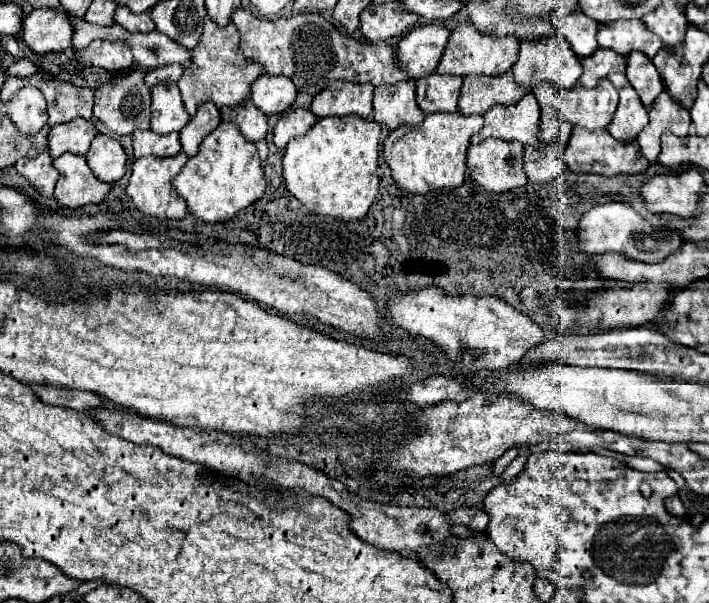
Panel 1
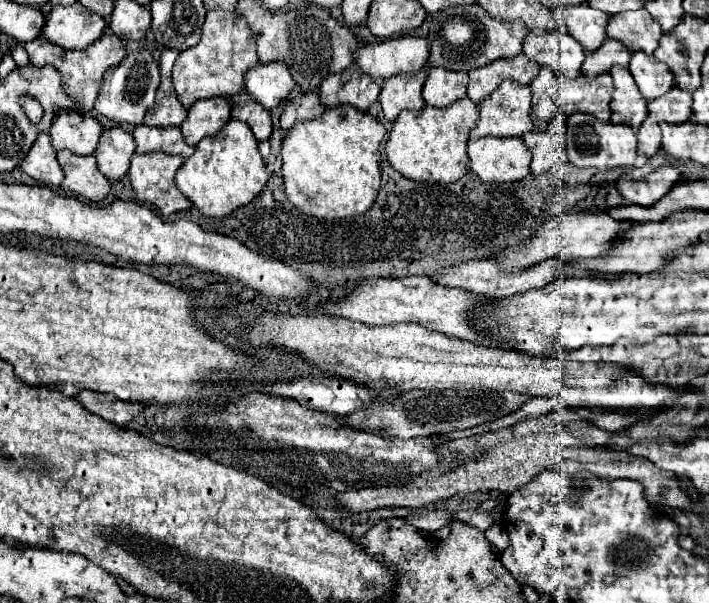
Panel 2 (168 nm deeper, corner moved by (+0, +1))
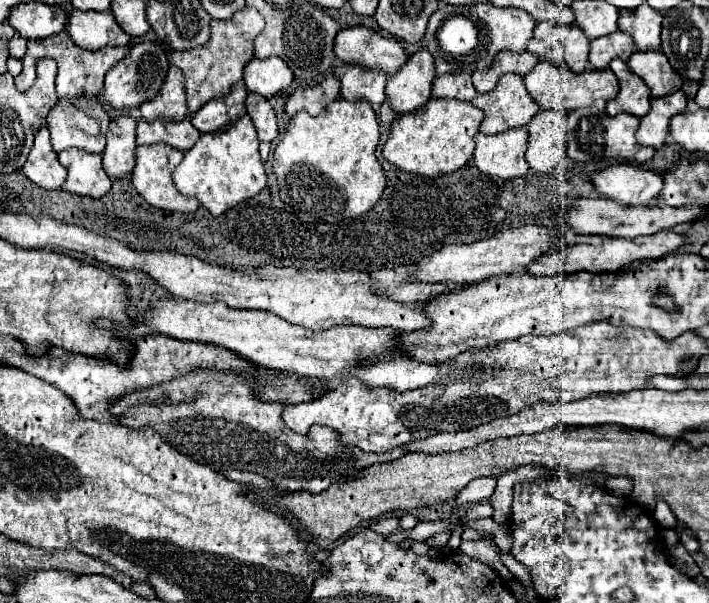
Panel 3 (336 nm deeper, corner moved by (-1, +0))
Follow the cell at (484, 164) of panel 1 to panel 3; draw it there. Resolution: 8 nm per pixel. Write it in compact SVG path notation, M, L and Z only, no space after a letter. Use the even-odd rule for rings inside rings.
M512 128L502 134L476 134L474 164L482 174L498 176L502 180L526 176L528 164L524 154L528 150L526 128Z

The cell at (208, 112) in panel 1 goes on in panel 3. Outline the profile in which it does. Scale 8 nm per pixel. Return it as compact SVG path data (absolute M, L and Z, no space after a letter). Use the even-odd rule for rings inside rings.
M238 82L238 86L234 86L230 94L222 98L212 98L196 114L190 114L192 126L202 134L222 130L224 126L232 124L234 120L246 114L246 108L244 108L246 96L248 96L248 90L244 82Z

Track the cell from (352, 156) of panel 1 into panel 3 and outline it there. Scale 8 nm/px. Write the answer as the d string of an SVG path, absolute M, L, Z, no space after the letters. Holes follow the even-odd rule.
M338 98L318 116L298 112L274 150L276 186L282 196L302 198L304 210L316 214L316 220L320 222L358 218L378 202L386 186L384 170L376 158L378 142L380 126L368 102Z

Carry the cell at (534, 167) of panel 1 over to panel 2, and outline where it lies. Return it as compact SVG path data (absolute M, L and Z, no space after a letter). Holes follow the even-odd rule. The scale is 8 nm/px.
M557 113L548 124L546 132L529 132L523 135L523 141L532 154L533 175L541 175L551 169L557 171L557 165L568 163L566 128L567 117Z

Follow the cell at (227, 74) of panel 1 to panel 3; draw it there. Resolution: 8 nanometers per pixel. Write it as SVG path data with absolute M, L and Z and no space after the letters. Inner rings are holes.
M242 8L228 20L212 20L212 38L206 46L194 50L172 52L170 64L178 66L186 78L186 98L190 114L204 106L208 100L226 96L236 82L242 80L244 66L254 58L254 38L262 32L264 18L254 8Z

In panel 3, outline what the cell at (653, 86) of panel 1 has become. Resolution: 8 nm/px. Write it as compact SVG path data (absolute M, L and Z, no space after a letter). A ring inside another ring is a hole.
M660 50L650 54L634 52L628 60L628 66L646 82L652 98L662 98L682 86L682 76L670 66L670 62L666 62L666 56Z

